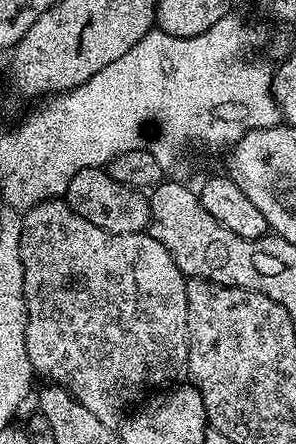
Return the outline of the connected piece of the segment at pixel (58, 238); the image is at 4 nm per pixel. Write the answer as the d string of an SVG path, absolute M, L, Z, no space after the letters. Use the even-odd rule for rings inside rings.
M48 200L48 201L45 201L45 202L38 202L38 203L37 203L37 204L36 204L36 206L34 206L34 207L33 207L33 209L32 209L32 210L28 210L28 211L27 211L27 213L26 213L26 214L24 214L24 216L23 216L23 227L22 227L22 228L21 228L21 236L20 236L20 237L19 237L19 255L20 255L20 256L21 256L21 264L22 264L22 265L23 265L23 295L24 295L24 296L25 296L25 300L26 300L26 301L27 301L27 323L26 323L26 324L25 324L25 352L29 352L29 364L30 364L30 365L31 365L31 369L32 369L32 371L34 371L34 373L35 373L35 374L36 374L36 375L38 375L38 377L39 377L39 374L40 374L40 376L41 376L41 377L43 377L43 378L47 378L47 379L43 379L43 380L46 380L46 381L47 381L47 382L48 382L48 383L51 383L51 384L54 384L54 385L56 385L56 386L63 386L63 387L64 387L64 388L65 388L65 389L66 389L66 390L68 390L68 392L69 392L69 393L70 393L70 394L71 394L71 395L72 395L72 396L73 396L73 397L75 397L75 398L76 398L76 399L77 399L77 401L79 401L79 402L80 402L80 403L81 403L81 404L85 404L85 408L89 408L89 412L93 412L93 416L97 416L97 420L101 420L101 424L105 424L105 425L106 425L106 426L110 426L110 427L112 427L112 428L115 428L115 427L118 427L118 426L119 426L119 425L120 425L120 423L122 423L122 422L123 422L123 421L124 421L124 418L125 418L125 415L126 415L126 414L127 414L127 413L128 413L128 411L130 411L130 410L131 410L131 409L132 409L132 406L131 406L131 401L133 401L133 400L134 400L134 398L135 398L135 397L137 397L137 396L138 396L138 394L143 394L143 393L144 393L144 394L143 394L143 395L146 395L146 394L147 394L147 393L148 393L148 391L150 391L150 390L151 390L151 389L152 389L152 388L159 388L159 387L162 387L162 386L163 386L163 385L164 385L164 384L167 384L167 383L163 383L163 384L162 384L162 382L167 382L167 381L169 381L169 380L170 380L170 378L175 378L175 377L177 377L177 376L178 376L178 374L181 374L181 371L182 371L182 370L183 370L183 369L184 369L184 367L186 367L186 364L187 364L187 284L188 284L188 279L187 279L187 278L186 278L186 277L185 277L185 275L184 275L184 274L183 274L183 273L182 273L182 272L181 272L181 271L180 271L180 270L179 270L179 269L178 269L178 268L177 268L177 264L176 264L176 263L175 263L175 261L174 261L174 260L173 260L173 256L169 256L169 252L168 252L168 251L167 251L167 250L166 250L166 249L165 249L165 248L161 248L161 244L157 244L157 240L153 240L153 236L152 236L152 235L151 235L151 234L148 234L148 233L146 233L146 232L144 232L144 233L142 233L142 234L114 234L114 233L113 233L113 232L105 232L105 228L97 228L97 224L89 224L89 220L81 220L81 216L77 216L77 212L73 212L73 211L72 211L72 210L71 210L71 209L70 209L70 208L68 208L68 206L67 206L67 204L66 204L66 201L63 201L63 200Z

